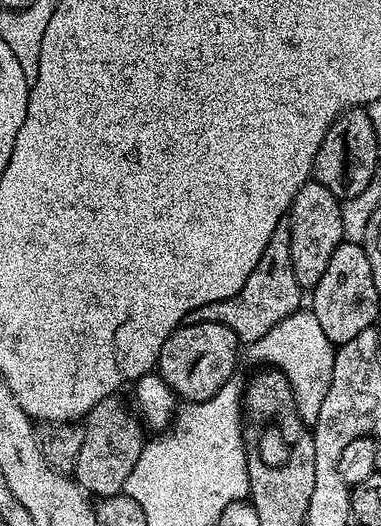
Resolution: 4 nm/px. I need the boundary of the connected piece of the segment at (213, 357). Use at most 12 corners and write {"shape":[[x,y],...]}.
{"shape":[[218,322],[183,323],[158,374],[181,401],[214,398],[242,341]]}

